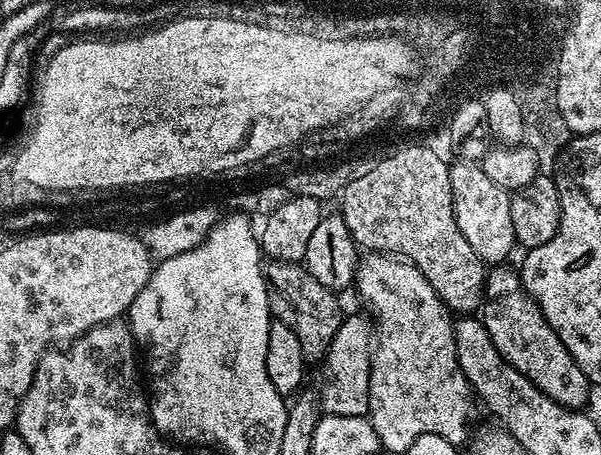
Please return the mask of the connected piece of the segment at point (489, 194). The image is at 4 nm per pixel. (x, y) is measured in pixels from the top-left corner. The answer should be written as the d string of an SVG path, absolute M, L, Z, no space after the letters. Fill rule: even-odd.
M455 160L450 165L450 182L452 183L454 218L456 219L456 227L460 229L460 235L464 235L464 239L468 239L468 244L472 246L472 251L476 251L478 258L487 266L493 267L503 264L507 260L505 257L513 249L516 249L514 232L512 231L510 193L507 190L496 187L496 183L492 183L492 179L488 179L488 175L484 175L481 164L477 161Z

